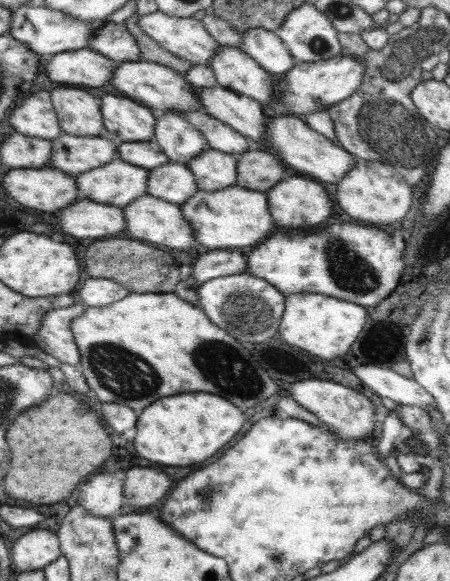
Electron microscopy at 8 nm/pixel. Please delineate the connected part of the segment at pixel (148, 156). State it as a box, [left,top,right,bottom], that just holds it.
[117,140,168,170]

